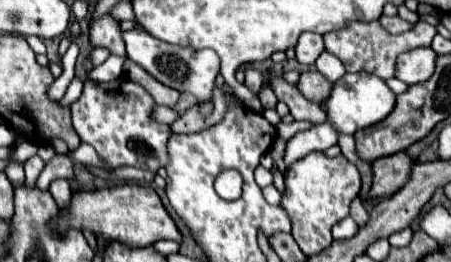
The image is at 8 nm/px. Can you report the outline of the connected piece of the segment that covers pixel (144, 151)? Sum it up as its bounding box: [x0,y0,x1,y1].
[71,78,173,174]

